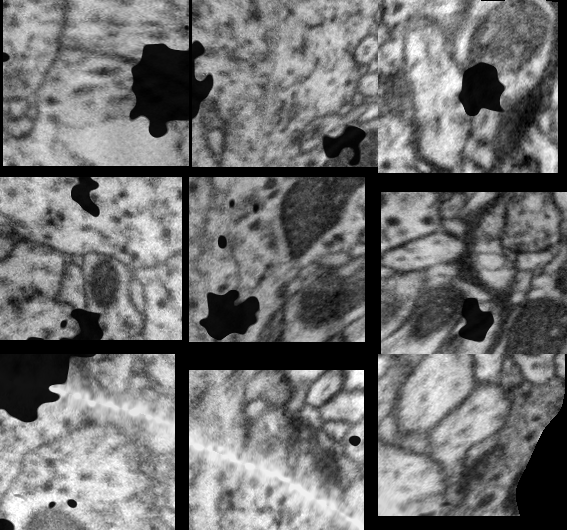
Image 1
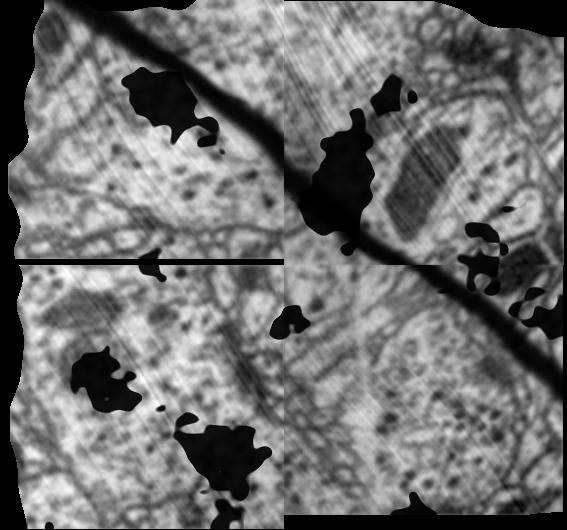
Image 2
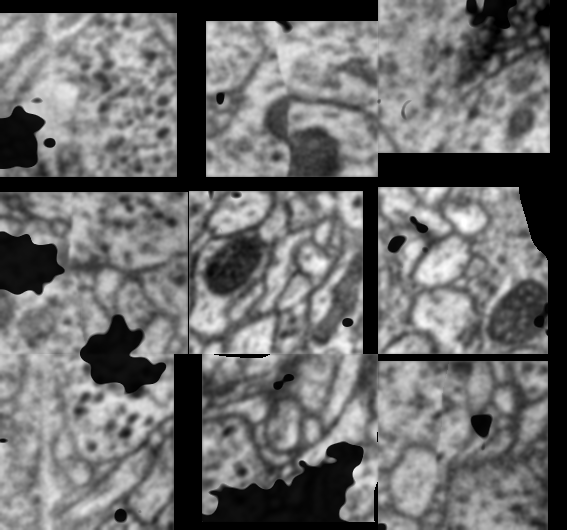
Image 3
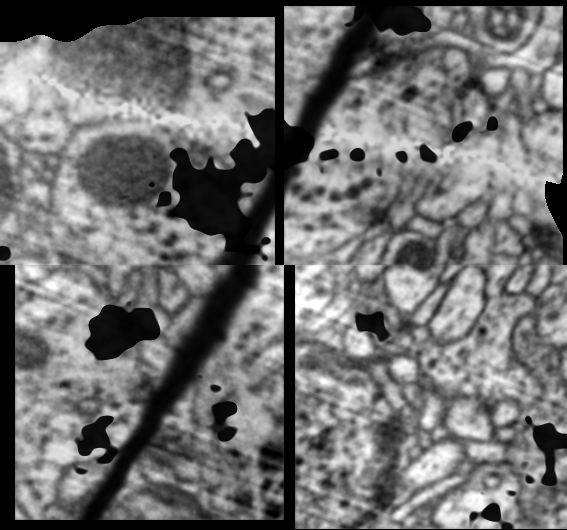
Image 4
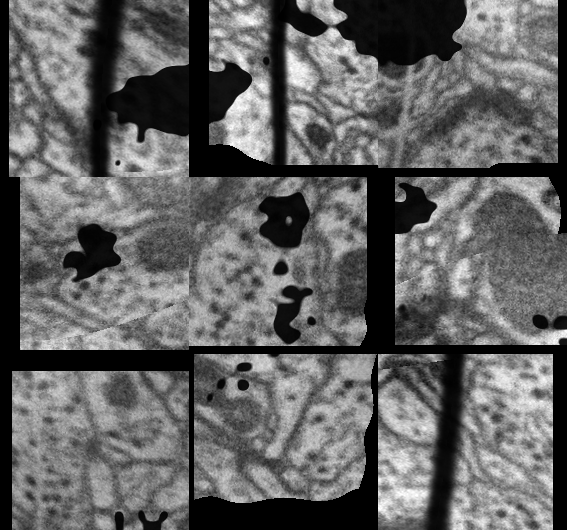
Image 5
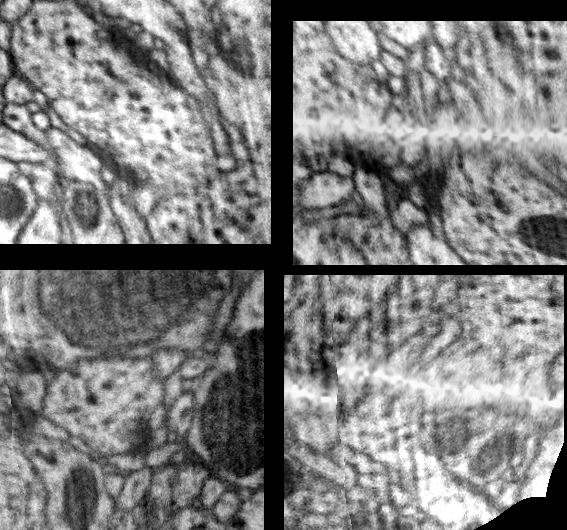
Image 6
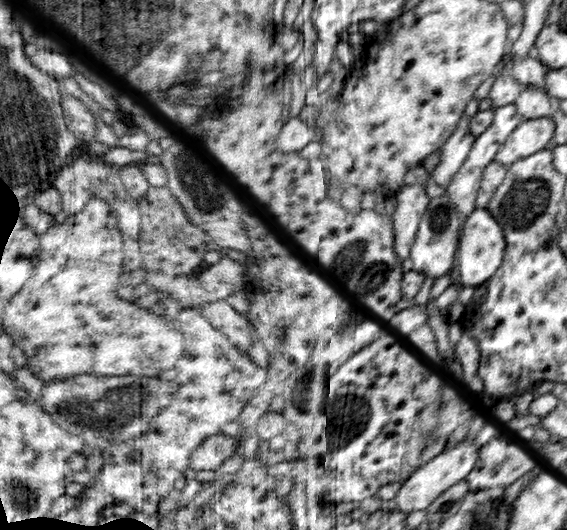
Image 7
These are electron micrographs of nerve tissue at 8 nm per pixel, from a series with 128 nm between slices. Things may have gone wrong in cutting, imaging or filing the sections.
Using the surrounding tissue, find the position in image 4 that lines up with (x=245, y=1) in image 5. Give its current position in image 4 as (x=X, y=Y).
(x=498, y=423)

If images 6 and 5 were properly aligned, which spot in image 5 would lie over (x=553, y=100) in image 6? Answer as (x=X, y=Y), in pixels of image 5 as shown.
(x=28, y=456)

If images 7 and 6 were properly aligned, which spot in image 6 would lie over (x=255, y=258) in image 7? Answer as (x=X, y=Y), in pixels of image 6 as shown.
(x=321, y=356)

